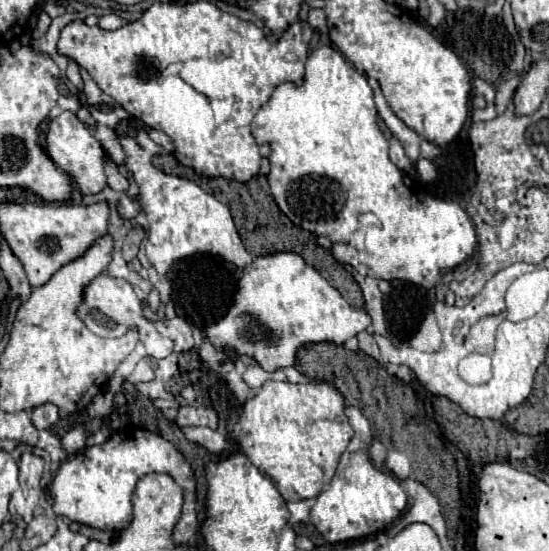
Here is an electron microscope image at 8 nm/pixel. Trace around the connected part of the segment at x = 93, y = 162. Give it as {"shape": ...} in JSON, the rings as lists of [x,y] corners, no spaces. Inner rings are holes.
{"shape":[[[65,111],[51,121],[47,133],[47,155],[57,167],[61,167],[65,173],[71,175],[71,179],[77,183],[83,195],[99,193],[107,185],[107,177],[103,171],[103,147],[87,131],[87,127],[79,119],[75,119],[73,113]]]}

